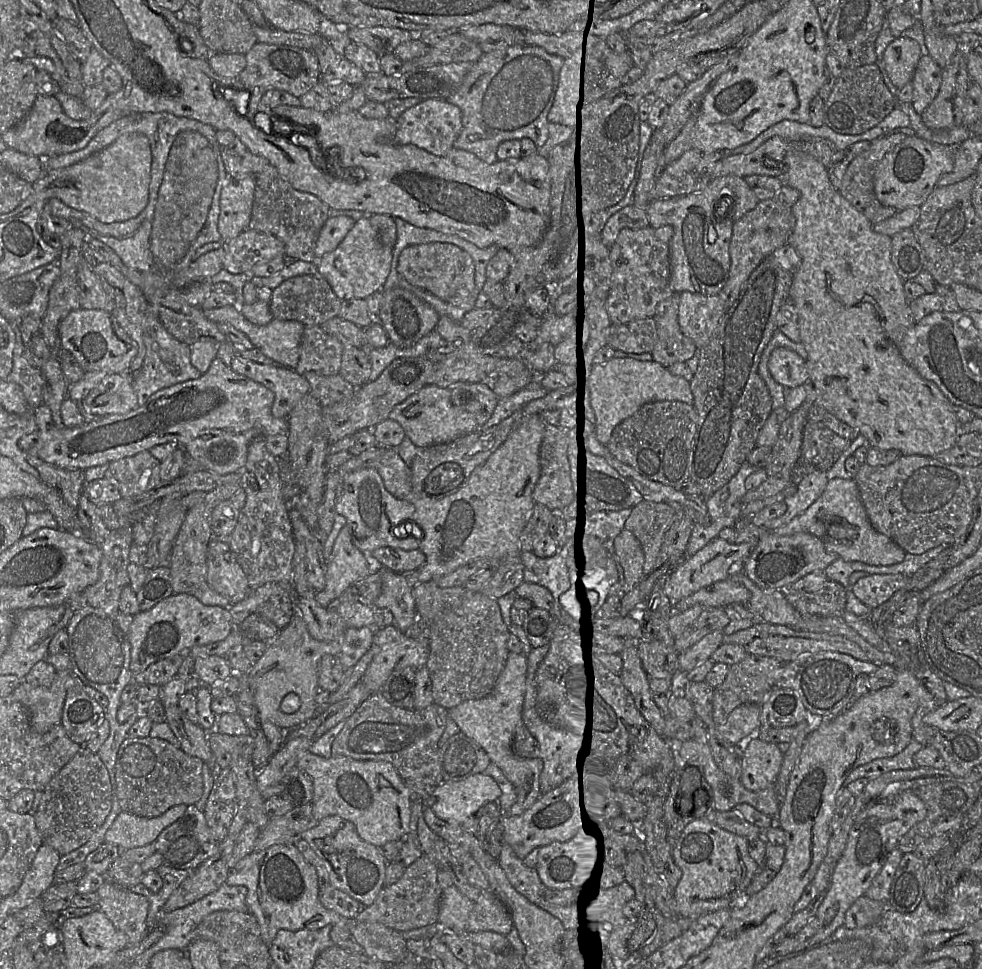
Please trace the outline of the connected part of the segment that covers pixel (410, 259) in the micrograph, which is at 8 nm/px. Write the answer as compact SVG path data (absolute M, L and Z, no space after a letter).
M445 242L411 245L400 254L397 270L413 286L422 288L454 305L467 301L475 290L472 257L458 246Z

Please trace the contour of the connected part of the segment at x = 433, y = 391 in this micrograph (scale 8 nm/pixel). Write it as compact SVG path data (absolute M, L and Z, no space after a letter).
M432 384L425 385L397 404L390 412L389 418L398 422L406 437L418 447L451 442L477 429L473 415L452 403L450 390Z

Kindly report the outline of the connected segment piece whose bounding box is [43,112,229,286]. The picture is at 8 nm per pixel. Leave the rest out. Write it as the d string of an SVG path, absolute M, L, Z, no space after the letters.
M169 112L127 115L101 129L84 148L66 155L43 158L44 172L78 162L109 146L121 135L133 132L148 138L152 152L149 200L138 216L107 224L67 206L58 198L51 198L47 203L52 216L65 218L73 227L84 230L86 239L102 241L128 267L151 276L157 284L171 286L176 274L190 266L199 247L222 240L218 230L220 194L229 175L222 160L223 148L217 142L215 128Z

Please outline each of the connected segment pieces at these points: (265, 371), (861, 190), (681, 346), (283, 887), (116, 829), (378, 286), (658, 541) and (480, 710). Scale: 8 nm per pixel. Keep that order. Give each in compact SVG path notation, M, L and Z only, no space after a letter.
M237 356L233 357L230 367L274 393L272 414L276 418L288 418L295 405L310 392L309 382L295 369L278 364L260 364Z
M896 132L888 133L871 141L869 148L850 162L843 176L839 192L854 208L865 215L873 225L891 218L898 211L894 207L884 206L879 202L874 191L874 174L879 162L883 159L885 154L893 150L906 138L907 135L904 133Z
M672 294L659 306L654 317L657 323L658 339L652 356L654 361L667 368L676 363L687 364L687 361L699 352L694 342L680 329L679 303L679 294Z
M278 844L261 851L252 851L230 869L225 883L247 888L248 912L256 918L261 938L269 947L280 929L320 929L343 919L352 919L323 906L319 899L320 887L316 869L295 844Z
M187 805L171 807L157 817L143 817L122 811L104 836L104 841L123 850L155 842L160 833L181 818Z
M365 215L355 221L354 227L334 251L317 261L317 274L330 284L340 300L366 299L374 292L382 290L390 272L392 257L393 249L380 241L369 215Z
M644 500L632 508L630 529L639 539L645 556L644 576L654 571L666 532L676 521L676 511L667 503Z
M504 652L501 660L501 670L492 691L485 697L466 700L448 709L449 718L457 724L460 731L485 751L490 762L500 768L513 785L516 800L503 813L504 816L520 815L538 796L537 780L541 770L541 760L517 757L512 751L515 728L521 721L522 671L523 656Z

